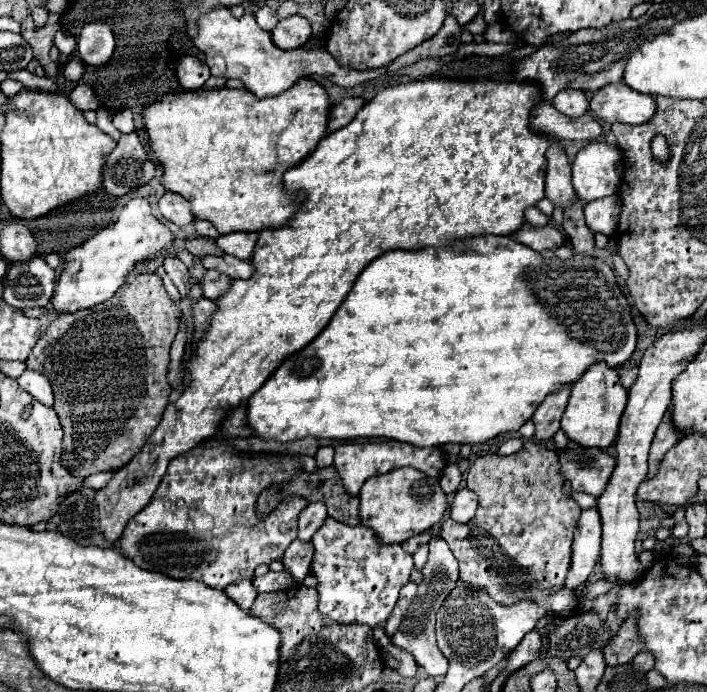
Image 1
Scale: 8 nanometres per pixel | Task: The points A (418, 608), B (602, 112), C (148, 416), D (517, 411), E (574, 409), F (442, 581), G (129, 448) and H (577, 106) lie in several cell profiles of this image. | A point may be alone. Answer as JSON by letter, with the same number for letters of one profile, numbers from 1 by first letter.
{"A":1,"B":2,"C":3,"D":4,"E":5,"F":1,"G":3,"H":6}

